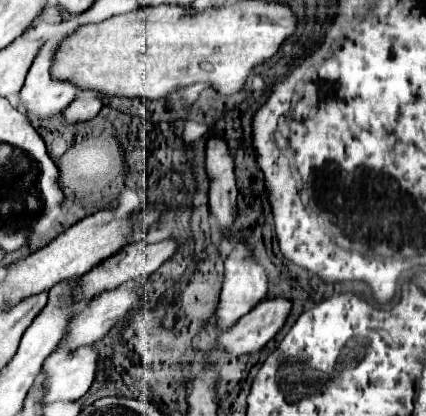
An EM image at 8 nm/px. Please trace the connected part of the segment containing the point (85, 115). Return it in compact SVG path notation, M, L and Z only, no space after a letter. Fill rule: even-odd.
M84 89L82 95L76 101L72 101L72 105L68 105L68 109L62 115L66 121L78 123L78 121L88 121L96 117L100 109L102 109L102 93Z

